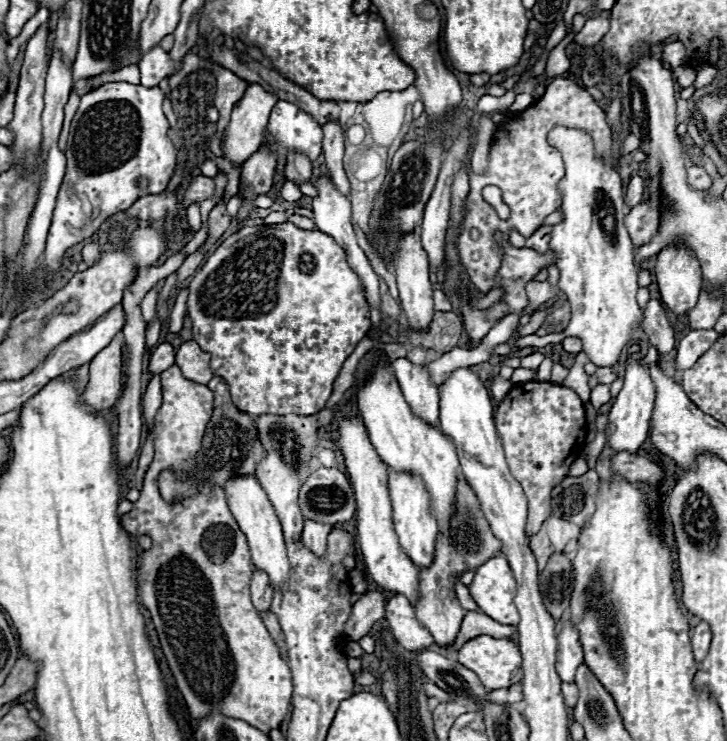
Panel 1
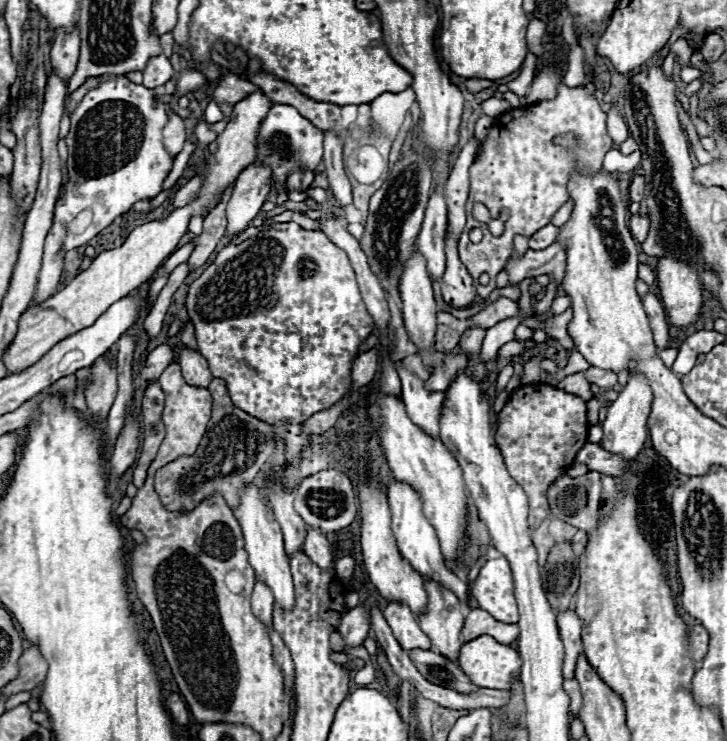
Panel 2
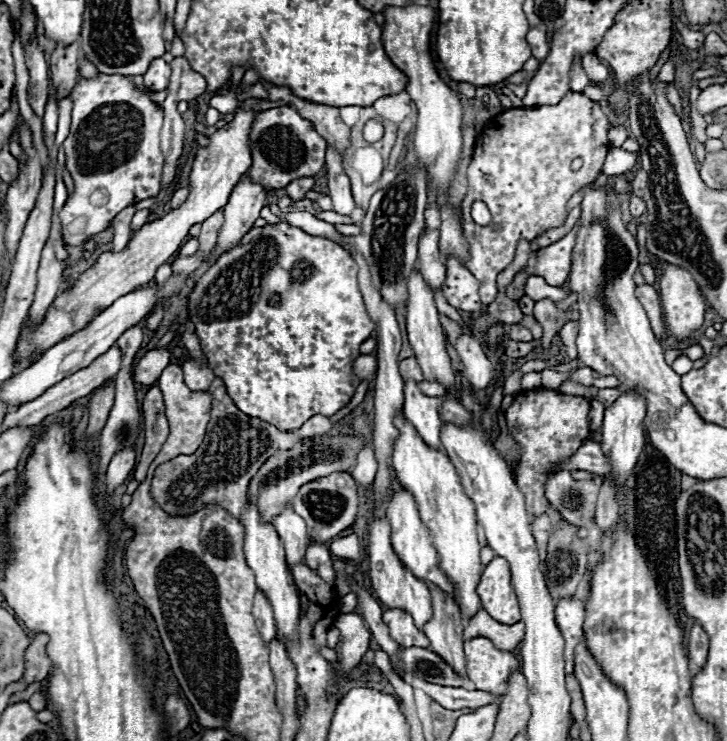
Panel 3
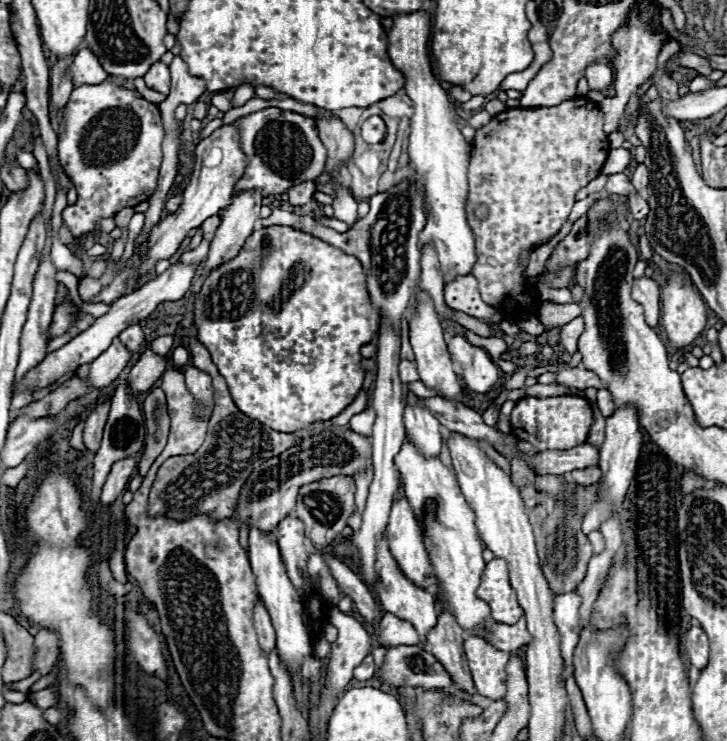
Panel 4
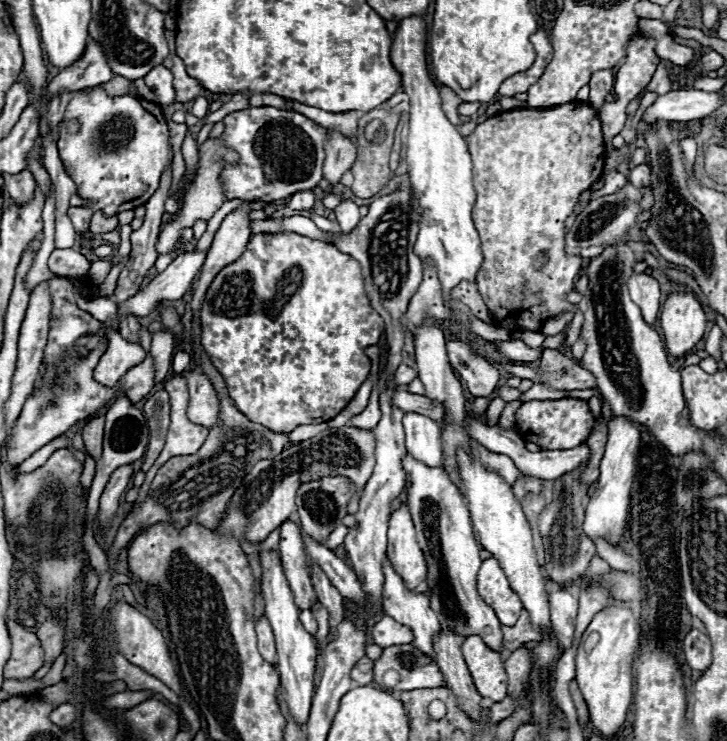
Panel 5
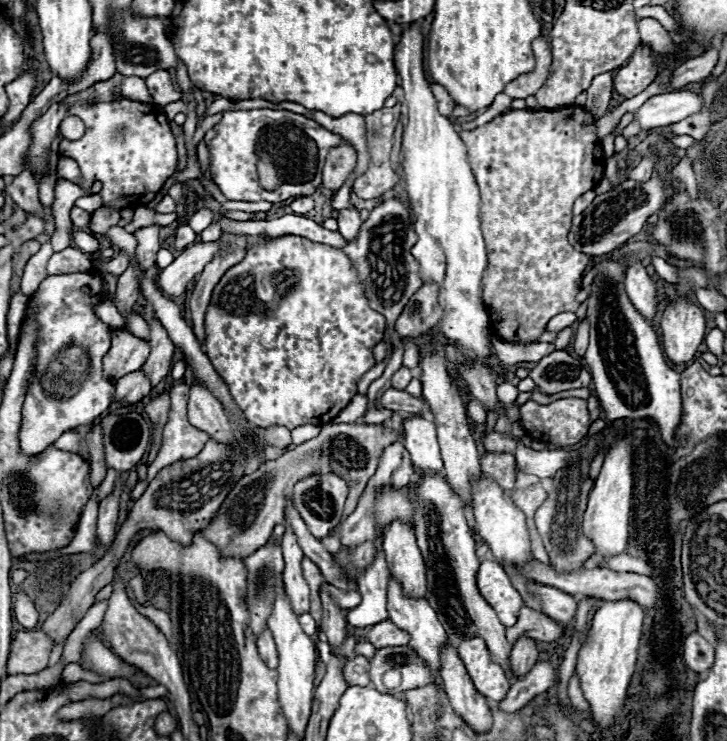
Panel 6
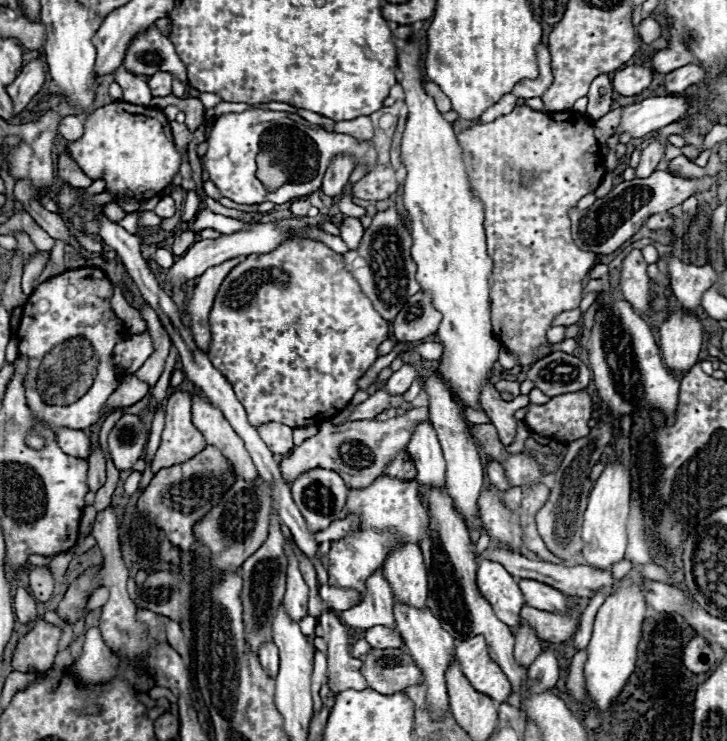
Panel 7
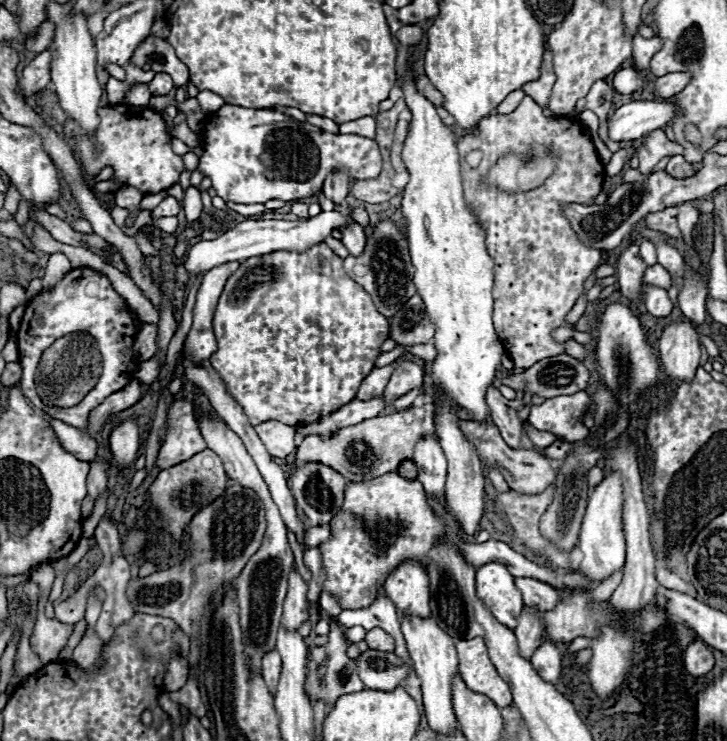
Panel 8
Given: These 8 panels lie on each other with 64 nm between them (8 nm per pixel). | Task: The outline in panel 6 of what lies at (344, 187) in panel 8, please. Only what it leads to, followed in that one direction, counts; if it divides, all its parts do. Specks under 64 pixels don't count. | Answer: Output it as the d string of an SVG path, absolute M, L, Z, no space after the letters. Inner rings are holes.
M338 144L330 148L326 164L324 164L324 188L336 192L346 176L356 166L356 150L350 144Z

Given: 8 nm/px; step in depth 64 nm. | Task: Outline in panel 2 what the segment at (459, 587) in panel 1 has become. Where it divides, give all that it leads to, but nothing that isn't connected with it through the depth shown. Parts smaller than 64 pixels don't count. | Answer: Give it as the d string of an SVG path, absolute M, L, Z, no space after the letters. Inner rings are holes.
M390 478L390 482L388 482L388 504L390 504L390 510L392 510L392 530L394 530L400 554L422 576L438 580L440 584L450 588L460 598L462 604L466 604L468 608L474 608L474 604L468 600L468 584L442 564L442 552L440 552L440 546L438 546L438 536L436 536L434 526L426 520L426 516L422 512L422 498L420 498L420 494L410 484Z

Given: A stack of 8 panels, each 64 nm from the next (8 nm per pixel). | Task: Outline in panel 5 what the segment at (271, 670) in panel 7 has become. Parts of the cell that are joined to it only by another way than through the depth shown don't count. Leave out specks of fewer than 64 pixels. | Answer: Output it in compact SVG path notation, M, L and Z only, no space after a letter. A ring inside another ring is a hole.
M260 616L256 620L256 634L258 634L258 650L264 656L264 660L274 662L276 658L276 642L274 642L274 632L266 620L266 616Z

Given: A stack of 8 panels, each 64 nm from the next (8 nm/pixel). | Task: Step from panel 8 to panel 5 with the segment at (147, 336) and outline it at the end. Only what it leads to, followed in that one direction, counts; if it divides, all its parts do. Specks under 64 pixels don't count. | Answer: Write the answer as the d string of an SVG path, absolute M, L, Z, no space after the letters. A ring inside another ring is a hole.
M108 332L108 336L108 348L94 368L94 380L112 388L130 368L144 360L146 350L140 344L126 342L118 332Z

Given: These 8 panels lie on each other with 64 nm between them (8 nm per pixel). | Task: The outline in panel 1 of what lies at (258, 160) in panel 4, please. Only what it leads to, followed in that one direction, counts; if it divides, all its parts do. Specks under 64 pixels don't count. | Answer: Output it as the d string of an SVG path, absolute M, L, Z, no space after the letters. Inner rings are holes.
M278 100L278 104L272 108L264 138L274 142L272 150L276 150L278 156L278 172L284 170L290 148L302 150L310 160L316 160L322 150L320 124L314 124L310 114L302 112L288 100Z

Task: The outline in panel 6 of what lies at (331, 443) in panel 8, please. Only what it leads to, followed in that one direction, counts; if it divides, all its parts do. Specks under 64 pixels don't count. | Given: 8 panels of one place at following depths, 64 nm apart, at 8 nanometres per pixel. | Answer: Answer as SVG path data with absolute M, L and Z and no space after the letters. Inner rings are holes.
M324 424L320 434L304 444L298 444L298 446L292 446L290 450L286 450L280 458L276 460L268 460L264 464L258 466L256 472L244 476L242 480L238 480L238 484L232 488L232 492L228 494L228 498L224 500L224 504L220 506L218 514L214 516L212 524L208 528L202 530L202 534L220 548L220 552L224 556L240 556L240 558L246 558L250 556L256 548L264 546L274 530L276 524L282 524L284 522L284 514L286 514L286 500L292 498L292 488L298 480L304 480L306 476L312 476L312 474L330 474L334 472L336 476L344 478L350 486L350 496L348 496L348 510L346 514L354 512L356 504L358 504L358 498L360 494L364 492L370 476L376 472L376 466L378 466L378 458L382 454L382 448L396 442L398 440L398 434L394 432L386 432L380 424Z

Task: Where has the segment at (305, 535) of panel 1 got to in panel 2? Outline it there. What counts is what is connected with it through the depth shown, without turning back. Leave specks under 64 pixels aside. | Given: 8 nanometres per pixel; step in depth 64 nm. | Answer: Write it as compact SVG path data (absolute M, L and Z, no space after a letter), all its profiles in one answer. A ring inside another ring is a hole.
M310 528L306 530L306 540L304 540L304 548L302 548L310 560L314 564L318 564L320 568L328 568L332 562L332 548L330 548L330 540L328 536L320 530L320 528Z

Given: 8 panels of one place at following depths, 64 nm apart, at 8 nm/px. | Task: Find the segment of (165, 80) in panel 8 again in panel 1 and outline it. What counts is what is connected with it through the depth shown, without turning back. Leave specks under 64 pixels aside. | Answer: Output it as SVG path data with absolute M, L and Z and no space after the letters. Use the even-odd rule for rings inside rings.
M154 46L152 50L148 50L138 62L138 66L142 72L142 86L156 86L162 78L174 72L174 62L170 54L164 52L160 46Z

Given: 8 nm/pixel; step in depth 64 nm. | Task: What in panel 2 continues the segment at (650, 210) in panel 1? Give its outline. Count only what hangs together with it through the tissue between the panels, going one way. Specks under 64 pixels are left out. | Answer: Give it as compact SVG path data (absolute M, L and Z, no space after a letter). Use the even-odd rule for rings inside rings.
M636 212L636 214L630 216L628 226L630 226L630 232L632 232L634 240L638 244L642 244L646 240L646 236L648 236L648 230L650 230L650 216L646 216L646 218L640 220L640 212Z

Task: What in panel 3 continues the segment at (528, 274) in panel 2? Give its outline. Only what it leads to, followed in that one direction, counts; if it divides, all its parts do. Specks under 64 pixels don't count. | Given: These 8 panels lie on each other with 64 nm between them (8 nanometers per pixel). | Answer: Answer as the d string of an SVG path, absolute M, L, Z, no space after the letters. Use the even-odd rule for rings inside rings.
M576 228L568 232L562 240L538 252L530 252L528 264L520 272L526 272L530 276L542 276L550 286L564 286L564 278L568 276L572 264L574 240L576 240Z

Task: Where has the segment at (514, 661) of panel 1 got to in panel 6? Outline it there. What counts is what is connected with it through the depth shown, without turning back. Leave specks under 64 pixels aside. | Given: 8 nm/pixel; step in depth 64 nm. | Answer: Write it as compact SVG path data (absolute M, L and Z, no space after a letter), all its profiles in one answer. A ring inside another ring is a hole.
M482 638L464 640L458 646L458 654L480 694L486 698L500 702L510 690L510 680L502 666L490 658L490 652Z

